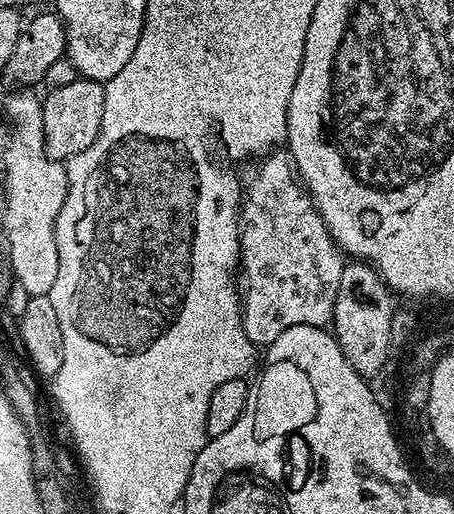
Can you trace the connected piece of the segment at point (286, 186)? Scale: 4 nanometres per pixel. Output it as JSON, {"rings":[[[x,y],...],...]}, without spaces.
{"rings":[[[285,152],[273,153],[263,156],[257,162],[259,165],[255,167],[254,174],[247,181],[245,178],[240,202],[240,272],[236,281],[240,286],[242,326],[255,347],[269,347],[285,329],[293,325],[329,326],[344,266],[343,254],[330,238],[326,224],[296,176],[289,156]]]}

